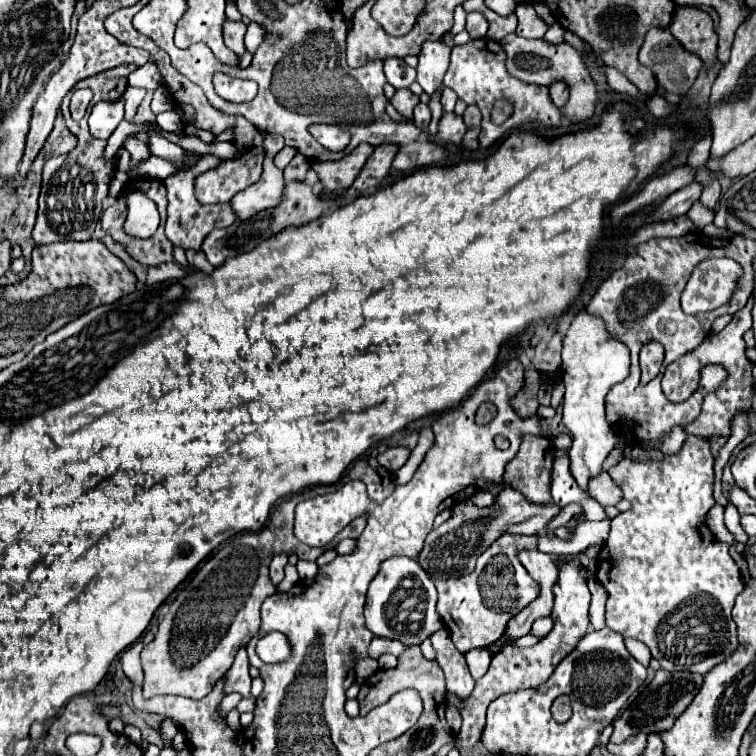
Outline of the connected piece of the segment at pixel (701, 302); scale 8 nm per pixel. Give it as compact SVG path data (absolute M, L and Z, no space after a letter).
M707 259L699 263L681 295L683 311L707 313L733 297L739 279L743 277L743 267L735 259Z

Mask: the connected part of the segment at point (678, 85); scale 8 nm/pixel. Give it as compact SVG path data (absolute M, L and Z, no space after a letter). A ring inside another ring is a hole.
M653 27L647 37L645 37L645 43L639 51L639 61L649 67L657 79L657 83L665 89L665 93L675 93L675 95L685 95L689 91L689 87L693 85L695 77L699 75L699 69L703 67L703 61L695 55L695 53L689 53L671 33L669 29L659 29L659 27Z

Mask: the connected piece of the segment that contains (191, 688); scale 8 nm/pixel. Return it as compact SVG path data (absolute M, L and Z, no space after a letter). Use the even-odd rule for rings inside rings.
M313 487L281 501L261 531L229 539L215 555L199 565L187 587L183 587L165 607L155 639L141 651L145 699L167 693L203 699L213 689L215 681L229 671L237 649L247 645L251 637L259 633L259 611L263 599L277 593L269 579L269 563L273 555L293 553L299 559L315 561L325 551L323 547L309 547L293 535L295 505L319 491L325 491L325 487Z

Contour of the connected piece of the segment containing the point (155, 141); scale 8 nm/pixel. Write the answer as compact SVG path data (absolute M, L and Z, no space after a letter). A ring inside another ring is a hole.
M149 133L149 137L151 137L151 153L153 155L178 164L182 162L184 150L180 146L171 143L171 141L167 141L165 137L161 137L157 133Z

